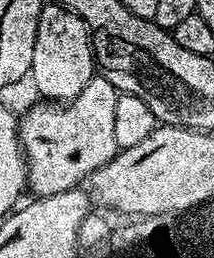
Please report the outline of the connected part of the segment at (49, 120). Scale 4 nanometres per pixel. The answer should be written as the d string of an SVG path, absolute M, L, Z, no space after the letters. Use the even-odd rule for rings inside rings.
M96 76L69 102L38 100L18 119L18 142L26 155L28 190L47 198L81 187L101 166L114 159L119 148L114 131L119 93L107 78ZM82 182L82 183L81 183Z

